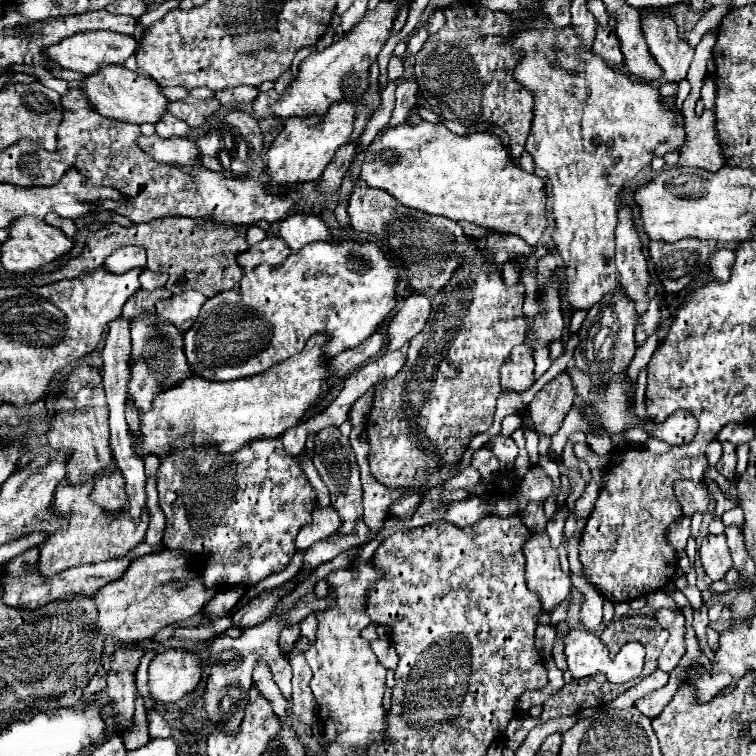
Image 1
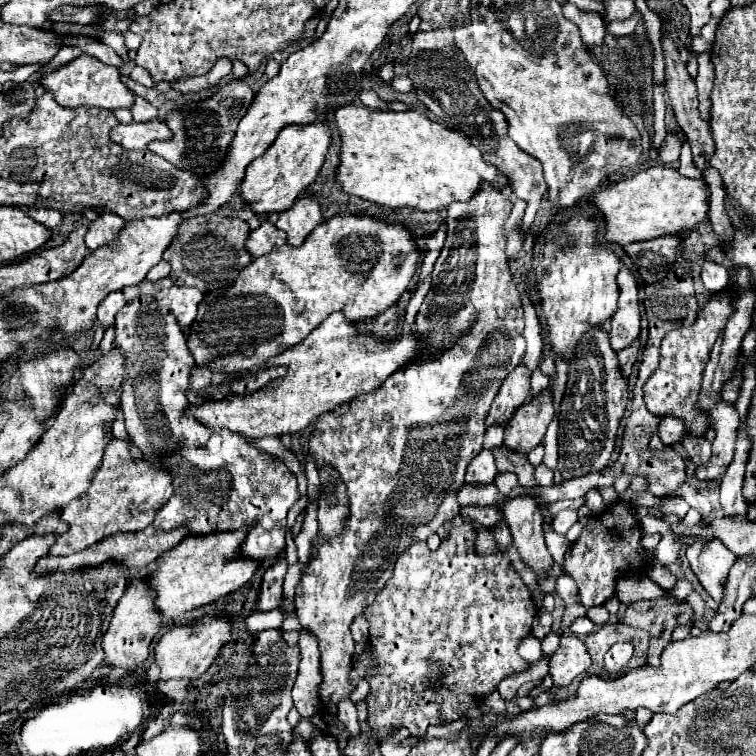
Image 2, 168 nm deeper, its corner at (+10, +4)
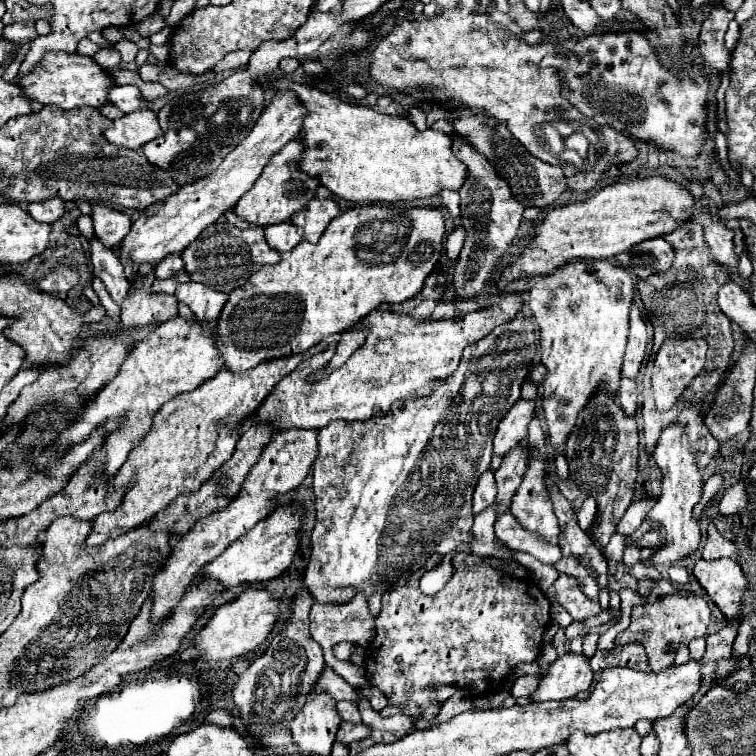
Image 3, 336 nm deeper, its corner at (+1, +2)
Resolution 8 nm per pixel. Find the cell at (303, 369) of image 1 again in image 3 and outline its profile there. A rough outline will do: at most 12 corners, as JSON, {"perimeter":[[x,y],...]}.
{"perimeter":[[510,294],[464,318],[372,310],[368,340],[288,374],[254,418],[280,428],[368,420],[426,396],[462,350],[510,322]]}

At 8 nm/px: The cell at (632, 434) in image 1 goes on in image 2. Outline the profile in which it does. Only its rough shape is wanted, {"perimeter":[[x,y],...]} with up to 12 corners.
{"perimeter":[[661,418],[657,432],[663,444],[687,434],[683,420]]}

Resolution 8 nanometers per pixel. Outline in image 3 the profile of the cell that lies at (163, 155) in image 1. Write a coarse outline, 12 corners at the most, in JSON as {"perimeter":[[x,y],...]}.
{"perimeter":[[142,106],[102,134],[114,146],[140,150],[162,136],[156,114]]}

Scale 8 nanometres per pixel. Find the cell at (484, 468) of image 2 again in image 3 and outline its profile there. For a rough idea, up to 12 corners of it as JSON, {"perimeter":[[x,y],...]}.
{"perimeter":[[488,470],[476,484],[472,512],[480,514],[494,502],[494,474]]}

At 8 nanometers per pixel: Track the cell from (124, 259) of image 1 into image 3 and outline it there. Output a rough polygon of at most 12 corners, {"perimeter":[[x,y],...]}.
{"perimeter":[[92,204],[94,232],[108,248],[132,226],[128,214]]}

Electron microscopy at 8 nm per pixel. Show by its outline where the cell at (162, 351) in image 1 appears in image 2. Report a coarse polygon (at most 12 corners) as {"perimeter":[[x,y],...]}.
{"perimeter":[[153,296],[115,318],[121,410],[173,476],[169,532],[247,528],[285,548],[297,476],[241,434],[185,416],[195,360]]}

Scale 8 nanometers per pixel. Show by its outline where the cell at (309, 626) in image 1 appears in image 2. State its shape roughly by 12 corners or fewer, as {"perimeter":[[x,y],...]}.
{"perimeter":[[299,632],[299,674],[293,702],[301,714],[293,728],[303,740],[323,734],[311,718],[319,710],[317,638]]}

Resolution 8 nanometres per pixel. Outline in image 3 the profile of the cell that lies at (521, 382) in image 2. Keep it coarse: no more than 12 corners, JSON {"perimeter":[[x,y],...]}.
{"perimeter":[[518,400],[494,436],[494,454],[506,456],[528,438],[534,400]]}

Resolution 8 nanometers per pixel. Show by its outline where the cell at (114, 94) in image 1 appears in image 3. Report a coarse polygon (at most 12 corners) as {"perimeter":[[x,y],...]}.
{"perimeter":[[44,54],[18,76],[22,96],[100,108],[110,76],[94,58]]}

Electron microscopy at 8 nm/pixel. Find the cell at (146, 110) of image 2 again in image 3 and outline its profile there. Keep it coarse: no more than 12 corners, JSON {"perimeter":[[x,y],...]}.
{"perimeter":[[110,86],[108,100],[122,112],[148,104],[136,86]]}

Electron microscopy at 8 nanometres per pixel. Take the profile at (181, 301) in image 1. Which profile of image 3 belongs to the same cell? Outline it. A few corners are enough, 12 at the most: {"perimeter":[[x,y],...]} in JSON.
{"perimeter":[[198,282],[178,284],[176,298],[198,320],[216,322],[228,294]]}

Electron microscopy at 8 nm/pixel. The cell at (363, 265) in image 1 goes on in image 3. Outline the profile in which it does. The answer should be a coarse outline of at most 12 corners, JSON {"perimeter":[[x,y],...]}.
{"perimeter":[[434,206],[336,216],[230,294],[226,368],[302,354],[414,298]]}

